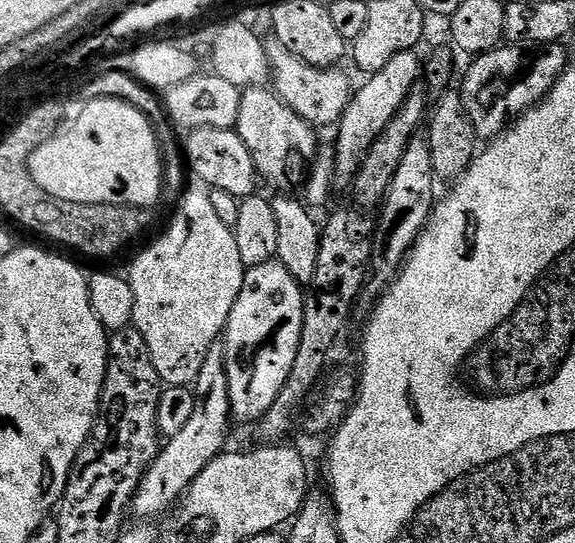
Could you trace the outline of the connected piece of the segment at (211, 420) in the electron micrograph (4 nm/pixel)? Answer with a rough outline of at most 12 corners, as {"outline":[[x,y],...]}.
{"outline":[[224,346],[199,369],[191,421],[137,486],[142,520],[172,508],[226,450],[231,412]]}

